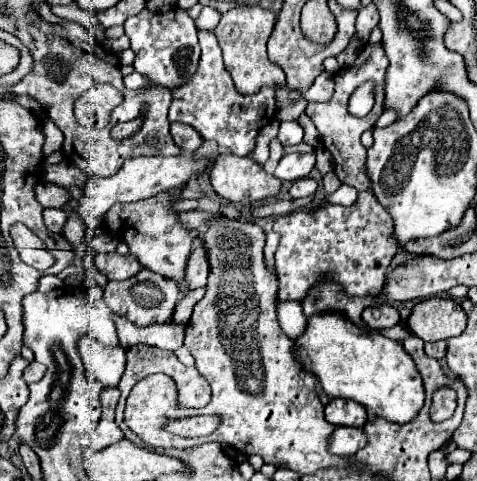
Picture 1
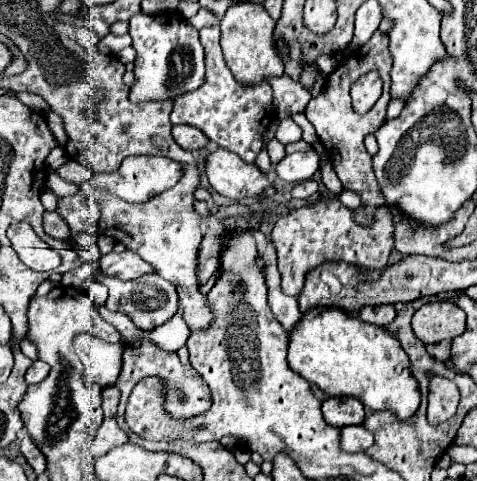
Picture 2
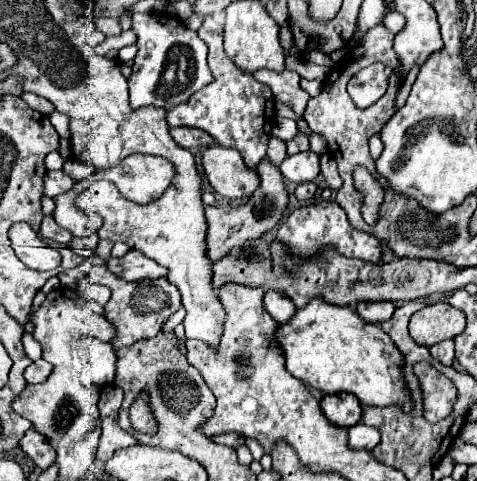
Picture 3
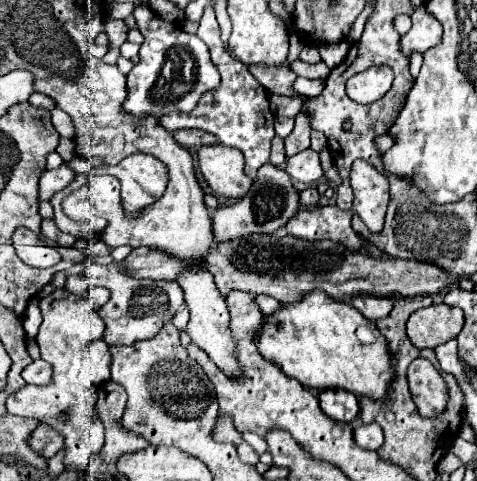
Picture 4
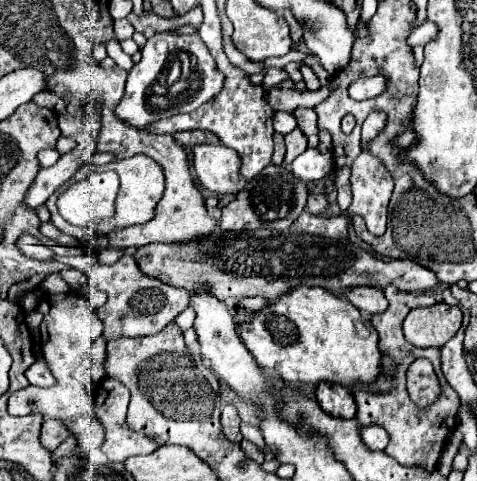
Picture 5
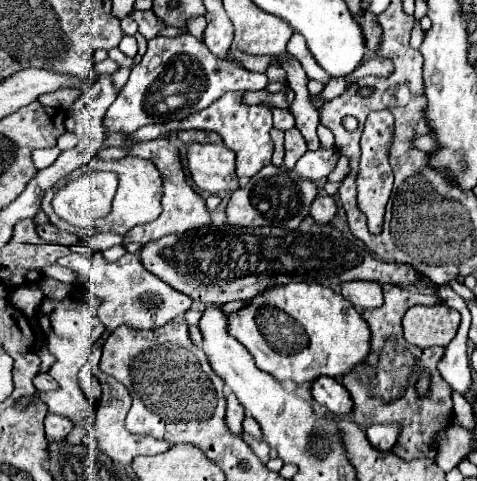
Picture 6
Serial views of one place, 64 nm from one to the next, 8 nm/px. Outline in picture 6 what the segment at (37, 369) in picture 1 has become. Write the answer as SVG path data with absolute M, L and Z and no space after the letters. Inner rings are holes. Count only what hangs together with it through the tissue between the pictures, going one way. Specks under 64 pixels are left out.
M40 372L40 374L36 376L36 388L38 388L40 392L52 392L52 390L58 388L58 382L56 382L50 374Z

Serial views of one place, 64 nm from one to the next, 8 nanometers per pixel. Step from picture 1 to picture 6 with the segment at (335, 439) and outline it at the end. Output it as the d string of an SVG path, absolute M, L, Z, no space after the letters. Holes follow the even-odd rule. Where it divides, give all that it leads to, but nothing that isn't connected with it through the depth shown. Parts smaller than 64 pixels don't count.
M372 424L366 428L366 436L374 448L392 450L400 436L400 424Z

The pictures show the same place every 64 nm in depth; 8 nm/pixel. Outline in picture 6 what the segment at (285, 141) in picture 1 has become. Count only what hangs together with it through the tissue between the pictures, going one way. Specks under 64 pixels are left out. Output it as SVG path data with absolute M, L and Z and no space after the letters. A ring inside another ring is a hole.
M274 108L272 112L274 112L274 126L278 130L284 130L286 132L286 130L294 128L294 116L290 114L288 108Z

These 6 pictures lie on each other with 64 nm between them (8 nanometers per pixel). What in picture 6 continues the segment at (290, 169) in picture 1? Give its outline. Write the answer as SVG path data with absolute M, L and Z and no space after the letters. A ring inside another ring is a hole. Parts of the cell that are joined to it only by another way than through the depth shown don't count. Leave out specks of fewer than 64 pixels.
M336 148L330 150L316 150L316 152L306 152L298 164L296 164L296 174L308 180L320 180L328 178L328 174L334 170L340 154Z

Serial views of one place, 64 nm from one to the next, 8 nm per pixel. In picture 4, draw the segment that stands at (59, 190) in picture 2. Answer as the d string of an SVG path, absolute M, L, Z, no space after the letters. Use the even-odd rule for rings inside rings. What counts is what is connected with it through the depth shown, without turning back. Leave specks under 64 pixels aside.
M62 162L62 166L54 168L54 170L44 170L38 182L38 200L50 200L58 190L66 188L68 182L72 182L74 178L74 170L68 168L68 162Z

